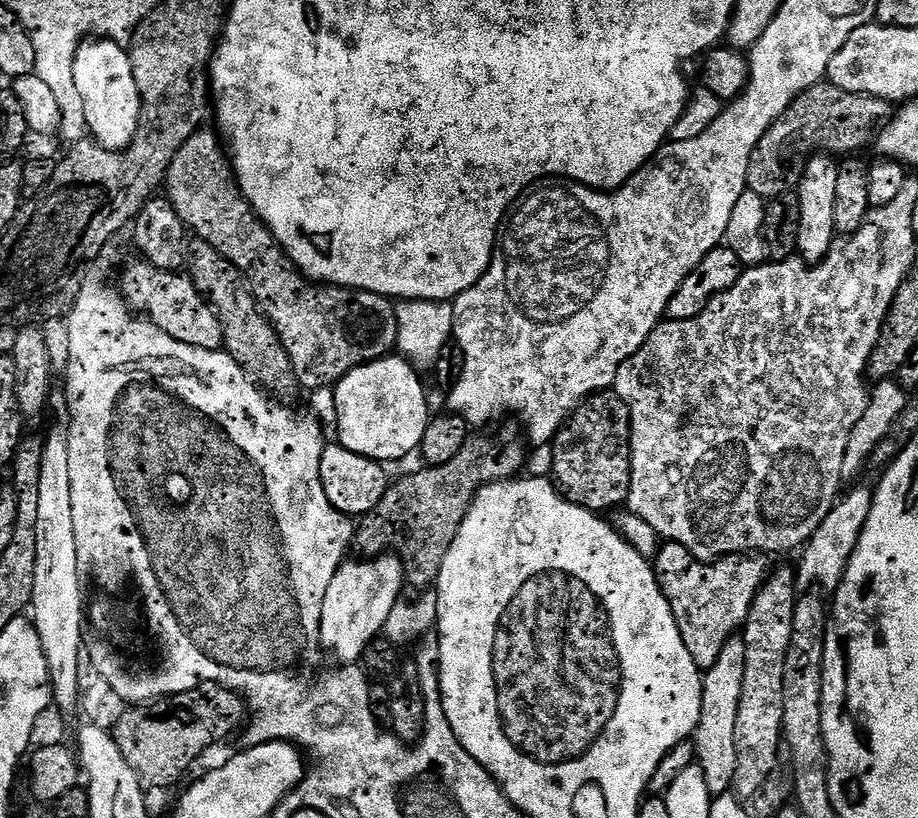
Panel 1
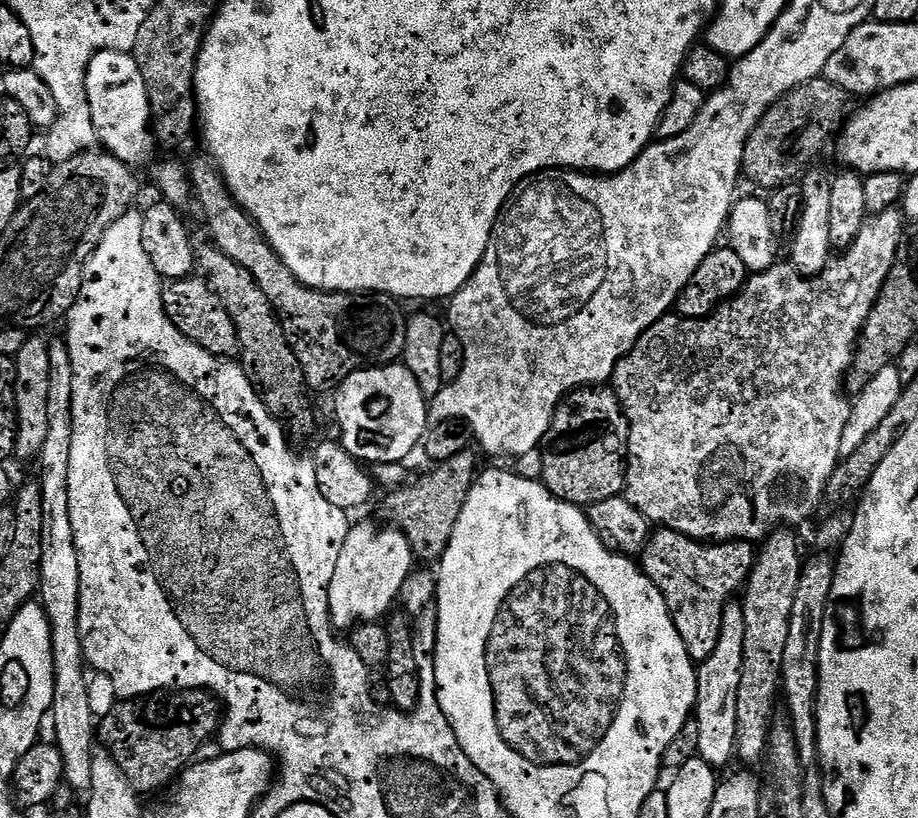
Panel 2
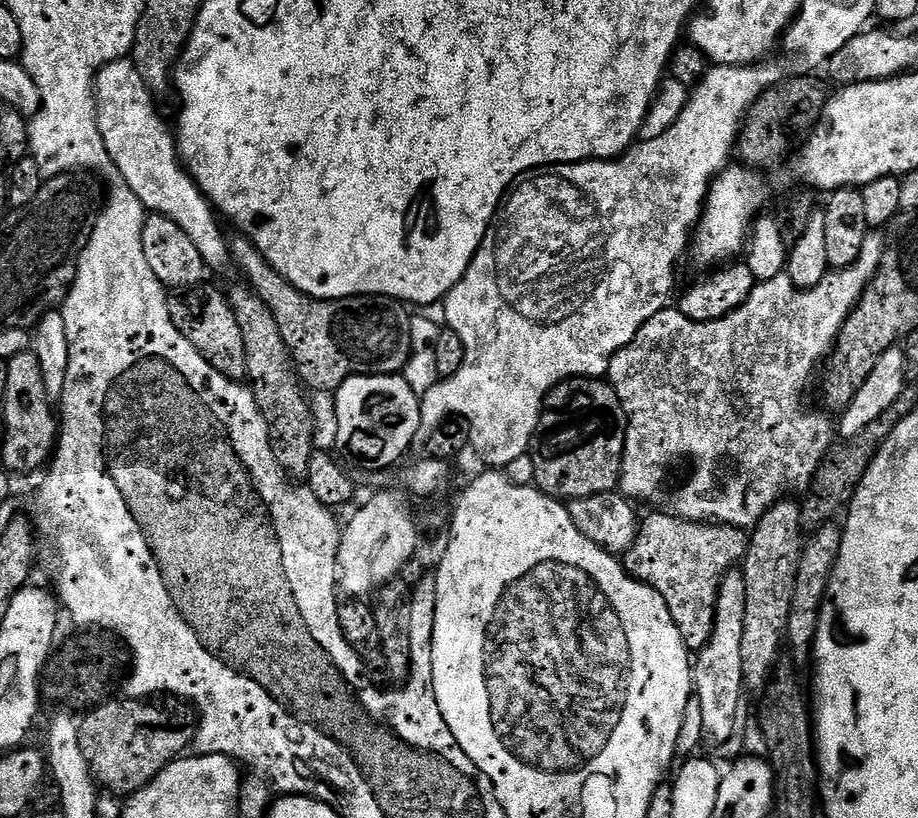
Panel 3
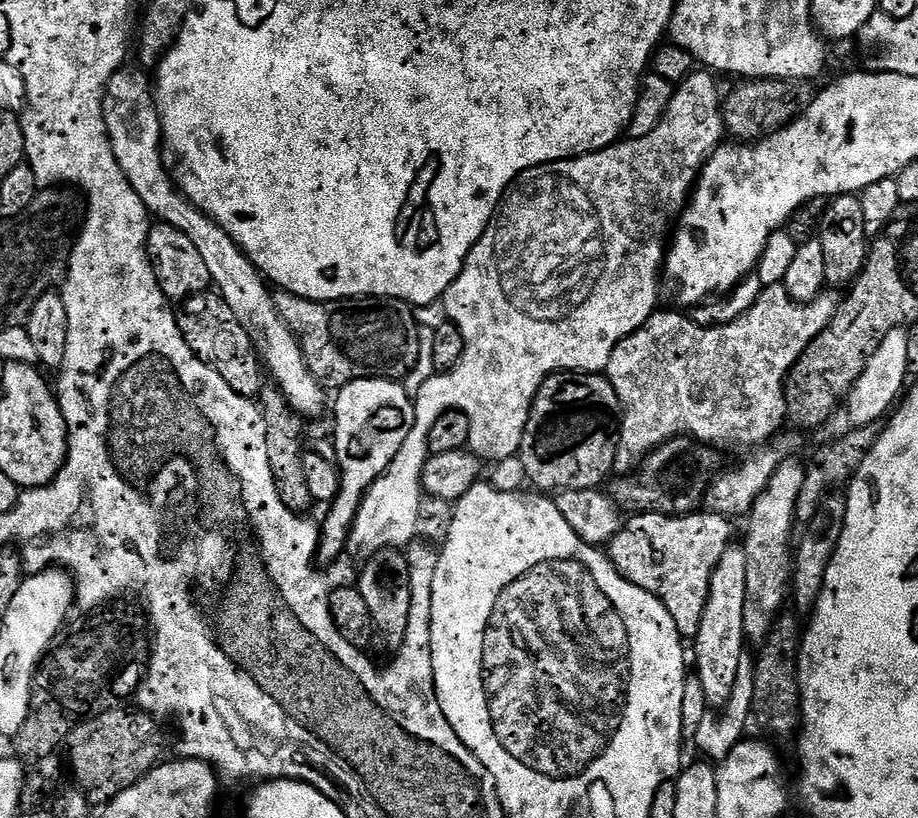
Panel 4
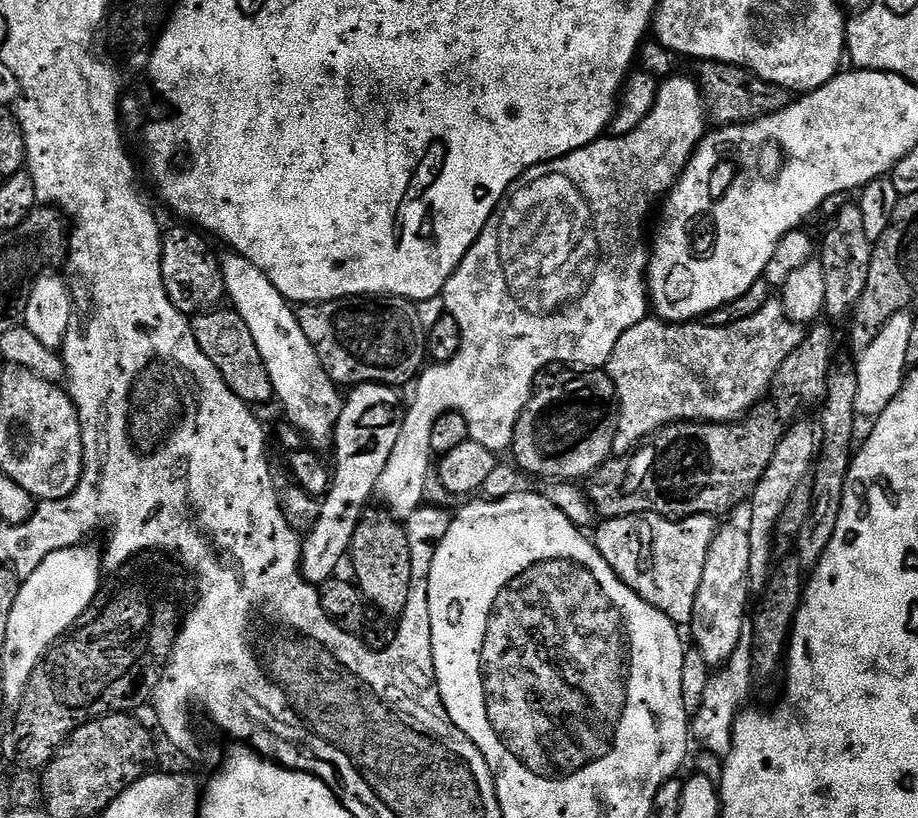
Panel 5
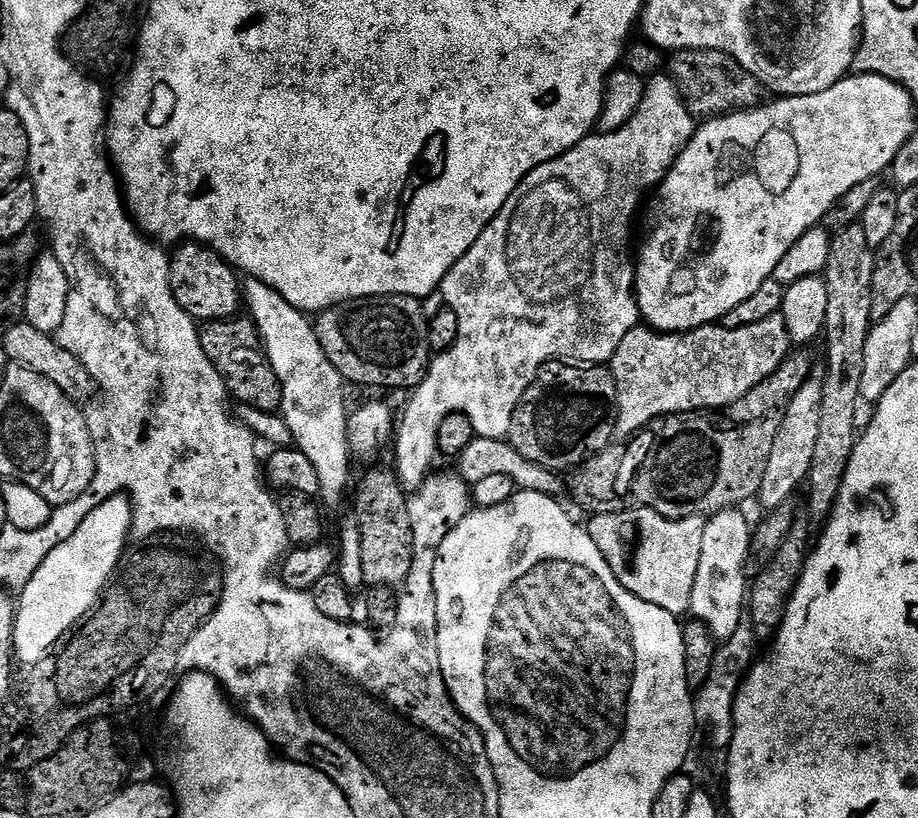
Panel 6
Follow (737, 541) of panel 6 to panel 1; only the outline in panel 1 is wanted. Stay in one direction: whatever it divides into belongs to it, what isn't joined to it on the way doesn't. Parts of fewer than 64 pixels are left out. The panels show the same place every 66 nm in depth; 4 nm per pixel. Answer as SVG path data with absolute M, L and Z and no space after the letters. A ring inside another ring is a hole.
M733 638L722 646L714 666L703 673L702 714L694 733L696 760L702 774L706 774L706 786L713 797L725 795L734 778L734 725L738 723L738 702L742 698L742 674L746 670L746 646L743 639Z

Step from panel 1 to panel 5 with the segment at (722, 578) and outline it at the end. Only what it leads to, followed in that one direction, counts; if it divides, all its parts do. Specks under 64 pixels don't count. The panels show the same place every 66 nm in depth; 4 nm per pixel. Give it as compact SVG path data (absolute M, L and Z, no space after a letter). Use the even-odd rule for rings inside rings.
M636 513L605 519L595 529L594 543L614 574L618 574L620 581L630 586L634 594L662 610L676 625L688 626L692 622L698 586L702 586L702 570L706 570L706 558L718 531L716 523L710 516L669 520L654 513Z

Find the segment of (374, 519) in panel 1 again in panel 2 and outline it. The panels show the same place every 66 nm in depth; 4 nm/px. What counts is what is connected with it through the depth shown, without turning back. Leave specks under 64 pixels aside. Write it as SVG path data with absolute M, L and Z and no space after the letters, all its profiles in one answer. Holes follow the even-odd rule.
M471 451L458 454L446 462L435 465L426 476L413 479L404 487L389 491L384 500L384 516L389 525L395 526L404 533L410 542L412 555L417 561L439 561L443 556L450 538L454 534L454 526L458 522L458 514L462 514L462 506L466 506L466 498L470 494L473 482L478 475L476 460Z

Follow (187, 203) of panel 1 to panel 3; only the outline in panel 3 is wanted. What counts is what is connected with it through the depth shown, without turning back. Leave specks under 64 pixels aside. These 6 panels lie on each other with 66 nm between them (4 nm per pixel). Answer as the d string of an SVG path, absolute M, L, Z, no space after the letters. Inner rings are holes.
M236 234L230 247L235 267L244 271L243 279L274 314L278 330L296 365L297 373L309 389L335 393L352 376L394 376L403 373L411 356L409 309L388 296L347 296L344 300L319 300L299 292L262 258L247 238Z

